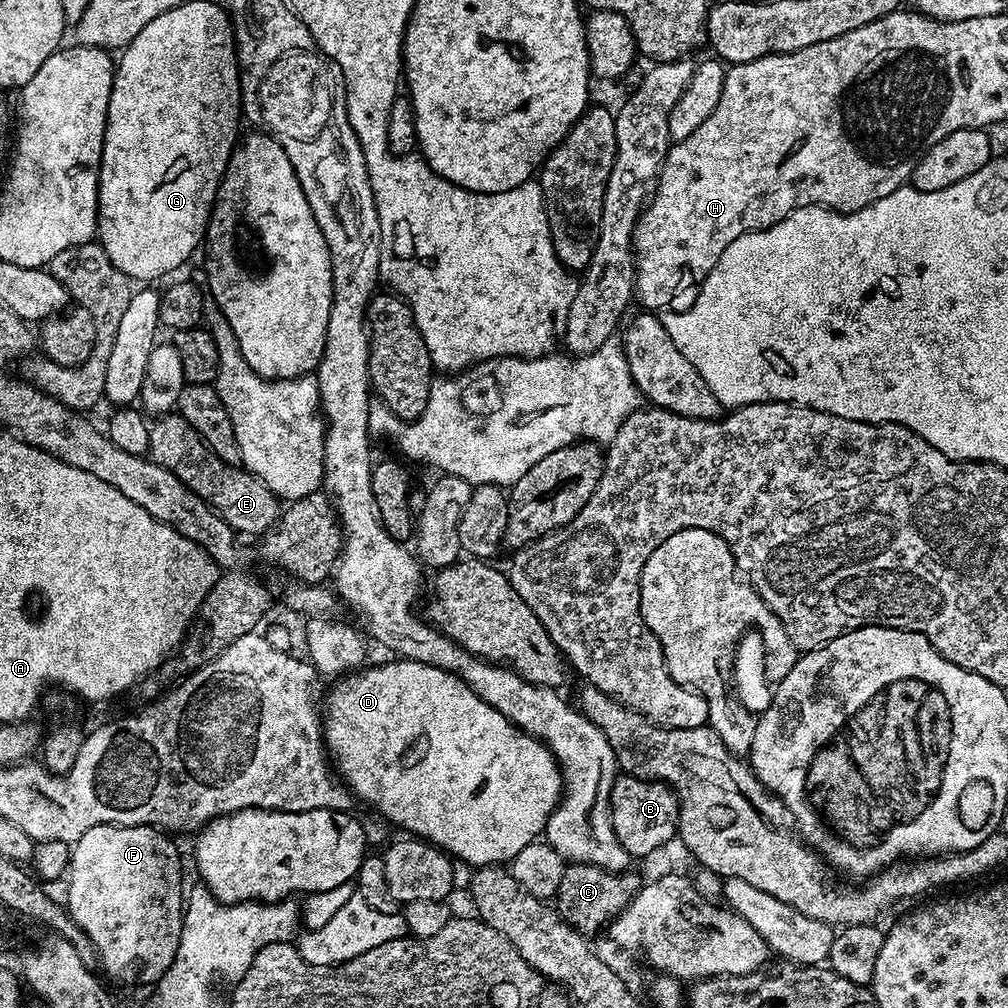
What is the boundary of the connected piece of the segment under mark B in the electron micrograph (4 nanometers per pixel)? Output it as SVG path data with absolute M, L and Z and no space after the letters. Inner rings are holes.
M627 774L617 775L609 798L614 834L632 858L648 856L663 844L675 841L680 826L680 800L672 787L660 780L643 780Z

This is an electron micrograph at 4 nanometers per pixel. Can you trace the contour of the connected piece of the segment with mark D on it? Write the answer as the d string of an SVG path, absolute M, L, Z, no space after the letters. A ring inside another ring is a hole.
M392 658L389 664L376 664L373 668L365 667L355 674L337 679L333 684L336 685L328 696L328 709L325 707L322 712L324 742L335 771L348 785L348 791L357 801L365 800L370 807L377 808L390 823L405 828L408 831L405 833L426 840L457 861L465 860L476 868L507 865L516 857L518 850L522 850L528 844L537 843L538 837L545 831L547 820L562 799L564 778L560 774L560 766L556 763L552 751L541 740L536 740L510 723L502 713L494 710L494 706L482 702L461 676L417 660Z

